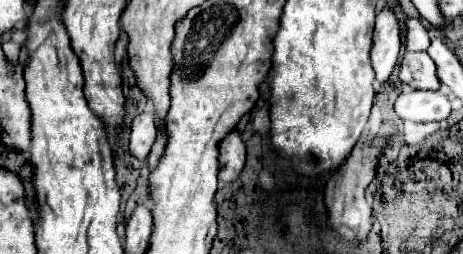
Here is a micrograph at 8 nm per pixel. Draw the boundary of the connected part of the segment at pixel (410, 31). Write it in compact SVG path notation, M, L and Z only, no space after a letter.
M407 18L407 50L427 50L431 44L427 28L421 24L419 18Z

